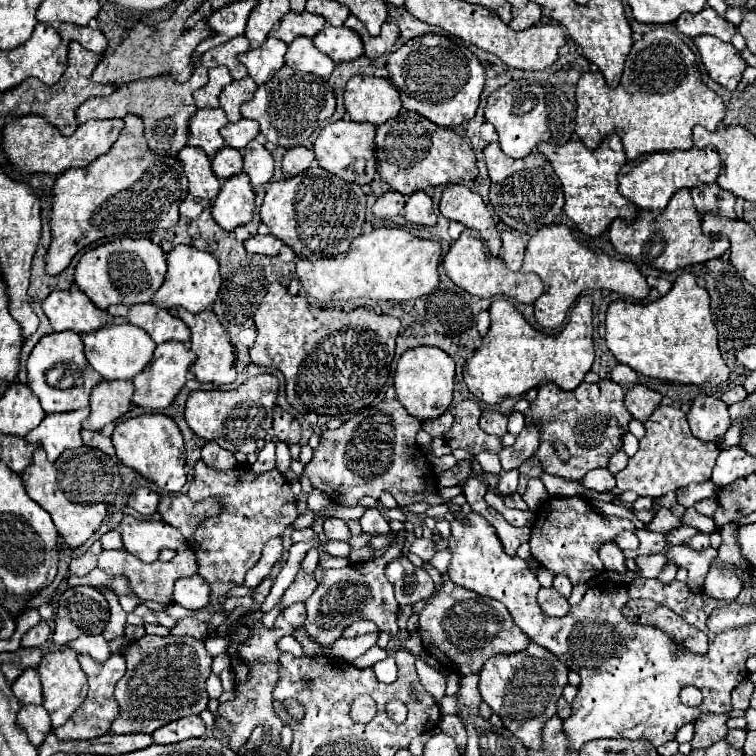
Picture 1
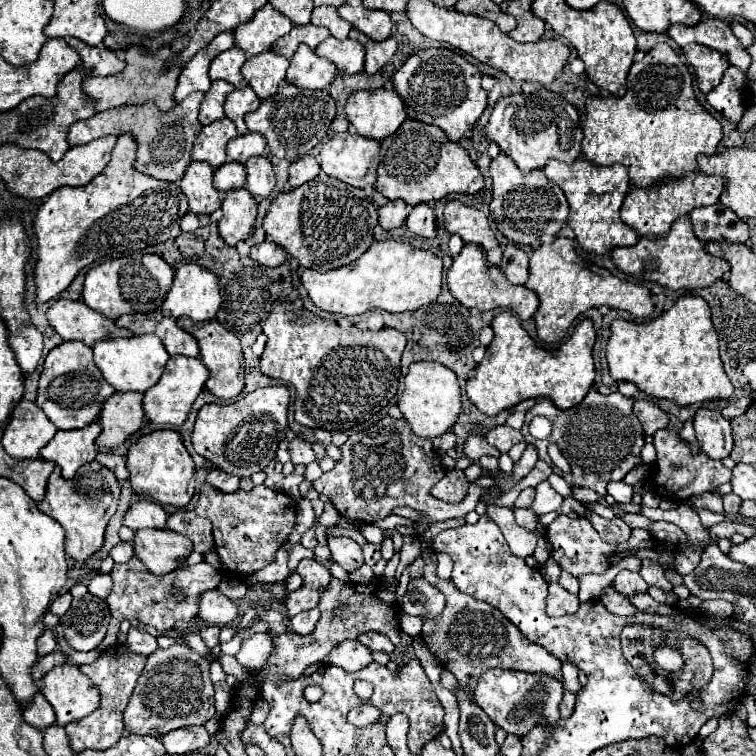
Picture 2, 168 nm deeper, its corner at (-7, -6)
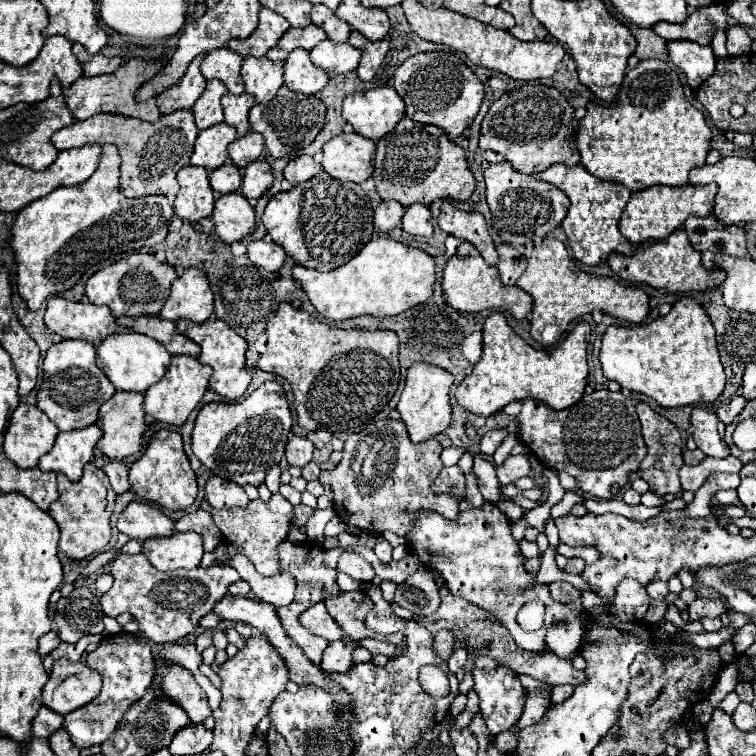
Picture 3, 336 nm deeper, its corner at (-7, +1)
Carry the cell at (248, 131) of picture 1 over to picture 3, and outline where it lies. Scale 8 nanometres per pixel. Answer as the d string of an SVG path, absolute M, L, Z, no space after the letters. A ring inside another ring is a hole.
M248 132L244 138L238 138L228 146L228 156L238 168L244 168L246 164L258 160L262 152L264 152L264 138L256 132Z

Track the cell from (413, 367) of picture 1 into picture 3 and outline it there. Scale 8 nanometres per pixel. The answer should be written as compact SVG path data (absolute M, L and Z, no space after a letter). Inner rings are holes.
M416 362L408 368L406 386L404 386L404 392L400 396L396 410L400 412L400 418L406 424L406 430L408 430L408 436L412 442L428 440L432 436L442 434L448 428L450 414L452 414L448 390L450 390L452 382L454 382L454 376L450 372L446 372L438 366L432 366L432 364Z

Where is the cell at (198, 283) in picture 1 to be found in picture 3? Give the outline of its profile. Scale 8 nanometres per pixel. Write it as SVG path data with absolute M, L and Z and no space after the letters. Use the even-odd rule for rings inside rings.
M188 268L174 284L170 298L162 306L160 316L164 320L188 318L196 324L206 322L214 314L214 296L204 272Z

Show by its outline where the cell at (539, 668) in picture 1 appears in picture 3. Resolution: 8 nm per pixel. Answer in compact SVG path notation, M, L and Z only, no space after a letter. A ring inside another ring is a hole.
M510 668L474 670L474 690L492 736L512 728L520 720L526 696L518 676Z

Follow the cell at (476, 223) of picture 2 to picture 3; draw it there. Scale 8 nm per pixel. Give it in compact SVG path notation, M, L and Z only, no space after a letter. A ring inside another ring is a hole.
M444 200L442 212L438 216L438 226L440 226L442 232L452 234L452 236L456 236L460 240L466 240L466 242L474 244L480 250L482 258L490 266L498 264L498 254L496 254L494 242L492 242L492 238L488 234L488 224L486 224L482 214L456 210L448 200Z

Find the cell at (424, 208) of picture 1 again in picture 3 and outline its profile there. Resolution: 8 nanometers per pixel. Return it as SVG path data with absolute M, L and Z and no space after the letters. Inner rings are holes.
M424 204L408 206L402 218L402 230L416 238L432 236L432 212Z

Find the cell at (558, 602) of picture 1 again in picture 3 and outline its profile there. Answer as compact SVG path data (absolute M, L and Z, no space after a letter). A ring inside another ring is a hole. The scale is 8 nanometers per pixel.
M552 582L548 584L548 590L550 590L552 600L560 604L572 604L580 598L580 590L576 590L570 582Z

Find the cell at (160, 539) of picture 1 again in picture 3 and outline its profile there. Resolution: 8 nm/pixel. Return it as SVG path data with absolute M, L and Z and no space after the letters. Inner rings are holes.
M178 532L170 538L148 538L142 552L150 564L162 572L178 568L198 568L202 560L202 538L196 532Z

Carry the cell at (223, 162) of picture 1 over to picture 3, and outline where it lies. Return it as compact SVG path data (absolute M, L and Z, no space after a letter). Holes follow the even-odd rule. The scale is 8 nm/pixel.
M226 162L210 172L210 186L218 194L238 192L242 186L242 172L232 162Z

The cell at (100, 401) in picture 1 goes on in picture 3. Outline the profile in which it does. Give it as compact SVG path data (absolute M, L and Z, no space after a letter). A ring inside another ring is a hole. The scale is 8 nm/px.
M116 392L108 402L102 404L98 414L98 428L104 436L98 442L100 452L110 460L124 460L142 450L142 436L146 432L146 414L144 414L144 394L140 392Z

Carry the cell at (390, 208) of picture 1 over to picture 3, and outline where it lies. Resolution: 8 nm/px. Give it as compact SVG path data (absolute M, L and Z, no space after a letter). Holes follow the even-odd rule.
M380 202L376 212L374 212L374 226L380 232L388 232L388 230L392 230L394 226L400 224L402 216L404 216L404 206L402 204Z

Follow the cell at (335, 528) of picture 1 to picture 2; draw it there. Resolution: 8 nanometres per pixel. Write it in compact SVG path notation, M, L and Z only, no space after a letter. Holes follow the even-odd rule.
M330 537L328 547L332 551L332 559L338 561L348 573L364 563L360 545L350 537Z

